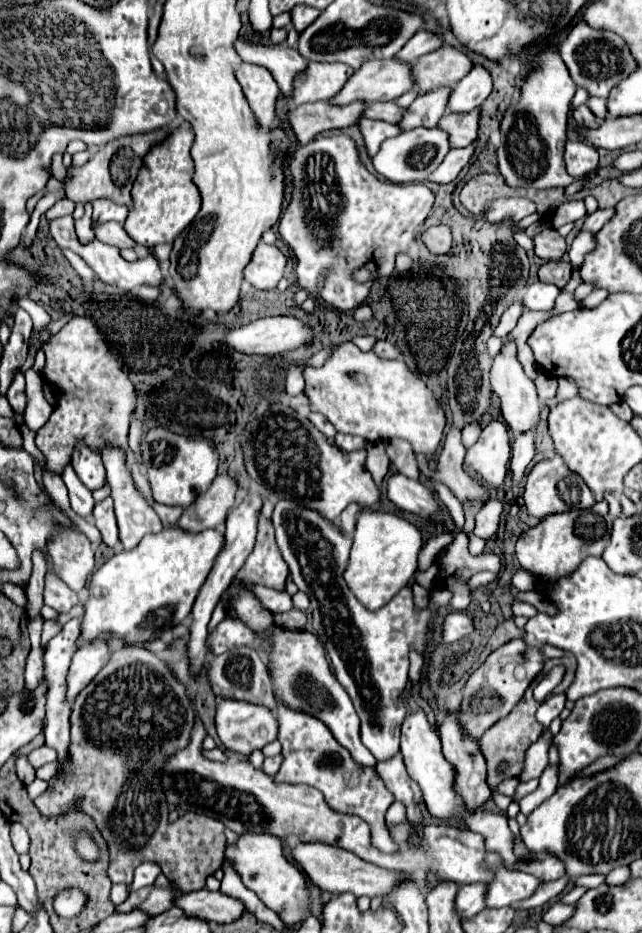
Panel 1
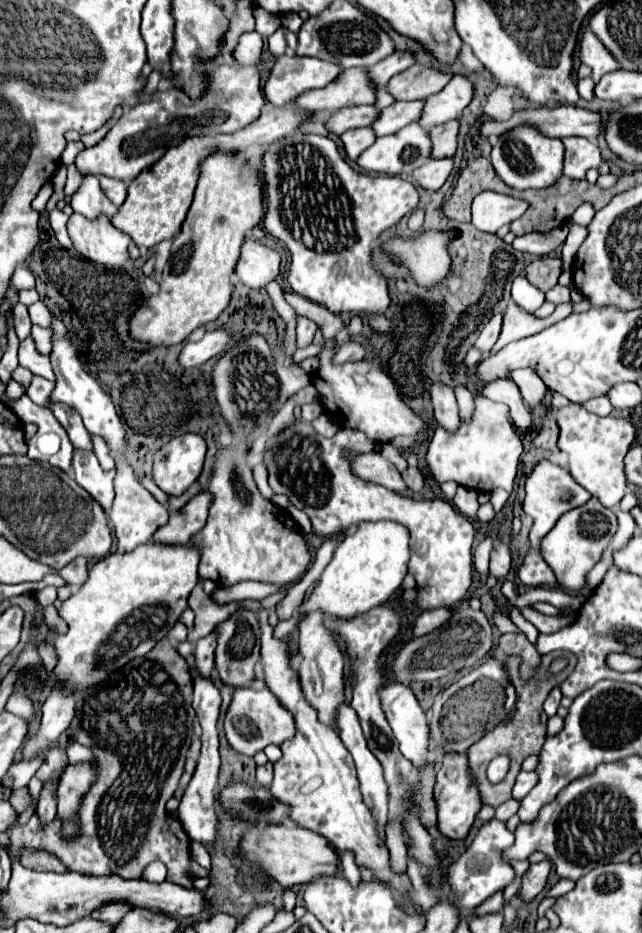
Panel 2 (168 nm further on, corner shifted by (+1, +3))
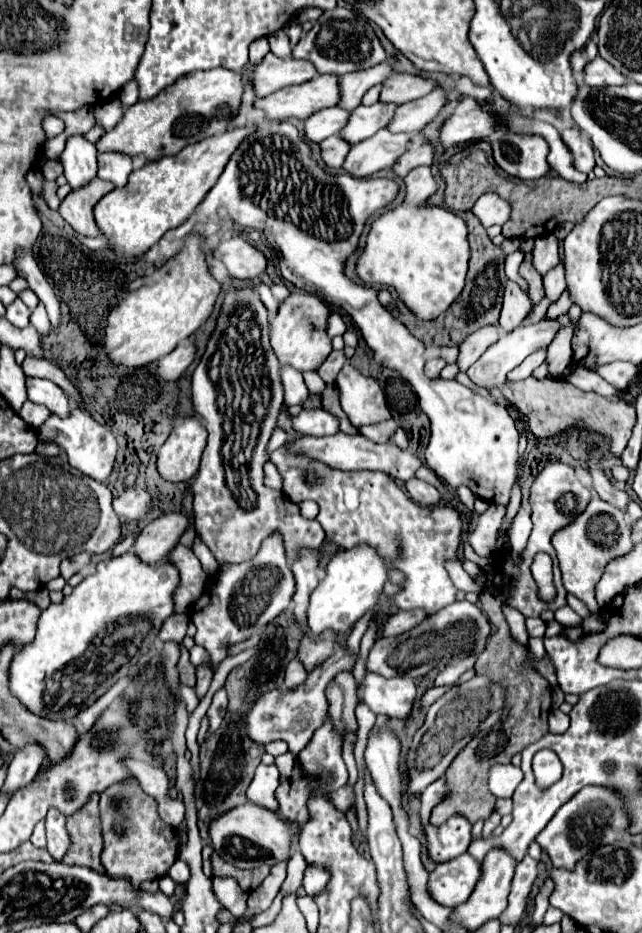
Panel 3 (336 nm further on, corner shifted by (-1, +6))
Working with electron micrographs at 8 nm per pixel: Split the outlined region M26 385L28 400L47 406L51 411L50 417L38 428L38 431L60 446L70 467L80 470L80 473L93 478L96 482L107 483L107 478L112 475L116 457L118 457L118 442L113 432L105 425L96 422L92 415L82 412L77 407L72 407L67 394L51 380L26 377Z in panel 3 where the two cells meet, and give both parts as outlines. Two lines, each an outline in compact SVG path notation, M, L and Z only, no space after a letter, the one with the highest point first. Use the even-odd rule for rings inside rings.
M26 377L28 400L47 406L49 411L59 418L70 417L72 404L63 389L51 380Z
M72 407L70 417L59 418L51 413L46 422L38 428L38 431L60 446L70 467L80 470L80 473L93 478L96 482L107 483L107 478L112 475L116 457L118 457L118 442L108 427L96 422L92 415L82 412L77 407Z

